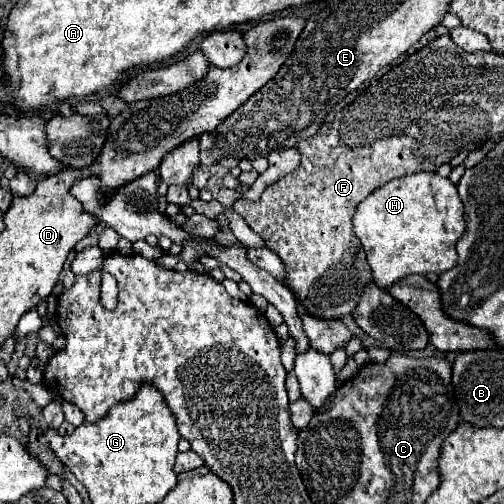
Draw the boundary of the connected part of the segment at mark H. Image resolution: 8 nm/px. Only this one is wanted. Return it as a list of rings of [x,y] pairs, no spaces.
[[[413,172],[389,180],[369,194],[359,204],[353,226],[367,254],[375,284],[389,288],[409,274],[441,274],[457,264],[455,244],[465,232],[463,202],[449,178],[441,178],[437,172]]]

